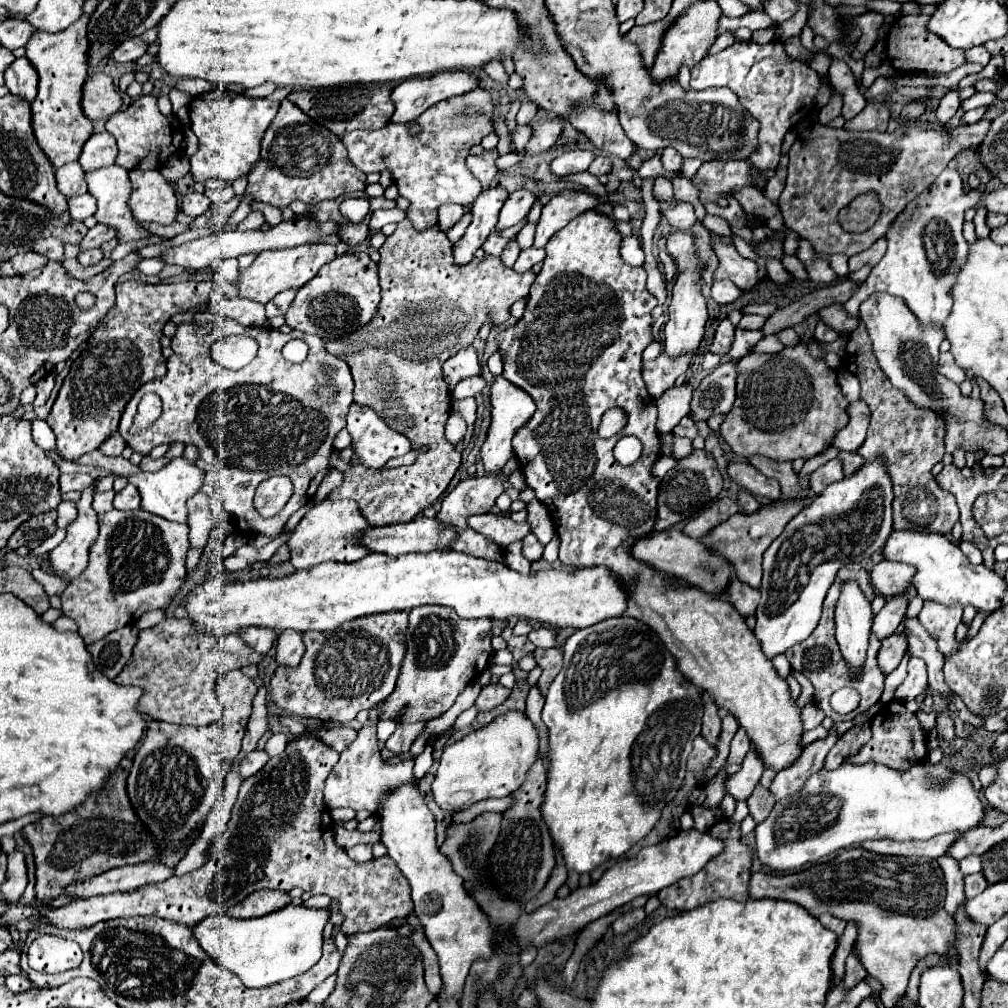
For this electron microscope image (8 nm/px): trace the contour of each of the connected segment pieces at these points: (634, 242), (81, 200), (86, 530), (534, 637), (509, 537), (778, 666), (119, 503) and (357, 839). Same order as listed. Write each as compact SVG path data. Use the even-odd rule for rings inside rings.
M626 235L626 237L622 237L620 255L622 255L622 259L624 259L628 265L632 265L632 267L644 265L644 251L642 251L642 247L640 247L638 235Z
M86 193L86 195L76 195L68 199L68 213L76 221L84 221L86 217L96 213L96 199Z
M86 487L86 491L82 491L80 501L76 503L78 519L66 529L66 539L54 551L48 553L52 575L62 577L66 581L72 581L86 569L88 547L98 537L98 517L92 509L92 495L94 487Z
M534 629L528 639L536 645L536 647L554 647L556 645L556 639L554 639L554 631L552 629Z
M480 513L468 519L470 527L488 539L494 539L500 547L508 547L510 541L520 541L530 533L526 523L514 523L504 513Z
M780 654L774 657L774 659L772 659L772 662L776 671L778 671L778 675L780 675L782 679L786 679L786 677L790 675L790 672L792 671L792 667L789 661L787 660L785 654Z
M126 485L114 497L114 509L140 509L140 495L132 485Z
M336 827L334 829L334 841L338 847L342 849L350 849L358 843L368 843L368 845L374 845L376 841L380 839L378 833L370 831L370 833L360 833L360 831L348 831L348 829L342 829L342 827Z

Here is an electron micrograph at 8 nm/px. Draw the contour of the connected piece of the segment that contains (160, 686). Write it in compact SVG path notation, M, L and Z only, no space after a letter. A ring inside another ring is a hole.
M166 619L138 635L132 659L118 673L114 683L140 687L142 699L138 711L158 721L176 725L206 727L222 715L222 707L214 695L216 681L232 669L258 665L262 655L248 647L238 635L220 639L216 635L190 635L192 625L186 619Z

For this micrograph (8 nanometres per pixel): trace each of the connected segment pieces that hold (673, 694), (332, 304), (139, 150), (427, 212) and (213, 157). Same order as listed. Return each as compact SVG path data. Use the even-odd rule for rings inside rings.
M630 617L604 619L602 623L588 627L586 631L574 631L574 635L570 635L568 641L564 643L562 653L564 653L562 671L552 681L548 695L546 695L546 705L542 711L542 719L548 727L548 737L550 737L550 753L548 753L548 761L546 761L548 789L546 789L540 809L542 809L542 817L550 829L554 843L558 843L562 847L566 869L574 869L578 873L582 873L582 871L590 873L594 867L602 865L604 861L608 861L612 857L614 859L622 857L634 843L644 839L654 829L656 821L660 819L664 805L674 799L674 795L680 789L682 779L684 779L686 759L692 751L692 741L696 735L700 735L700 729L702 729L702 713L704 713L702 691L698 687L692 687L692 683L688 683L682 677L682 673L678 673L674 657L662 645L658 635L650 627L646 627L640 621L630 619Z
M368 253L342 255L324 265L314 279L310 279L292 301L286 313L286 325L322 339L338 339L366 325L378 311L380 285L378 267Z
M142 95L140 99L132 101L132 105L124 111L114 113L106 121L106 131L114 135L118 145L116 163L128 171L132 169L160 169L168 157L180 151L183 142L183 134L179 129L177 119L168 119L158 111L156 97Z
M474 89L436 103L416 121L422 127L422 133L416 137L408 133L408 125L388 123L378 131L352 131L342 137L342 143L348 149L348 159L360 171L380 173L388 167L394 173L400 197L410 201L406 217L416 231L424 231L436 225L436 211L442 203L468 205L482 193L482 185L466 167L466 157L472 145L478 145L482 137L492 133L492 99L488 91Z
M204 93L190 105L190 129L198 137L198 151L190 157L190 175L196 183L220 179L224 183L246 177L260 159L260 141L270 121L278 113L278 103L270 99L250 99L242 93Z

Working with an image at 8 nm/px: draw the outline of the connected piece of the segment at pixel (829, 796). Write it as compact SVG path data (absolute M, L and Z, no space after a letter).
M842 763L838 769L834 771L828 771L828 769L820 769L818 773L814 773L806 785L796 791L794 795L786 797L786 799L780 799L776 801L772 813L768 815L768 819L764 823L760 823L756 827L756 851L758 851L758 859L762 861L762 865L770 867L772 871L776 873L788 873L788 871L796 871L800 869L804 863L816 863L818 859L826 857L826 855L832 855L840 849L848 849L848 847L854 847L854 845L860 845L868 839L894 839L894 841L908 841L908 839L930 839L934 835L940 835L940 833L952 833L952 831L958 831L958 833L964 833L964 831L970 831L974 827L978 827L984 819L984 805L980 801L980 797L976 795L970 779L966 773L958 773L954 767L948 767L946 763L938 763L938 765L930 765L930 763L920 763L918 767L910 767L910 771L894 771L886 765L878 765L878 763L864 763L864 765L854 765L854 763Z

